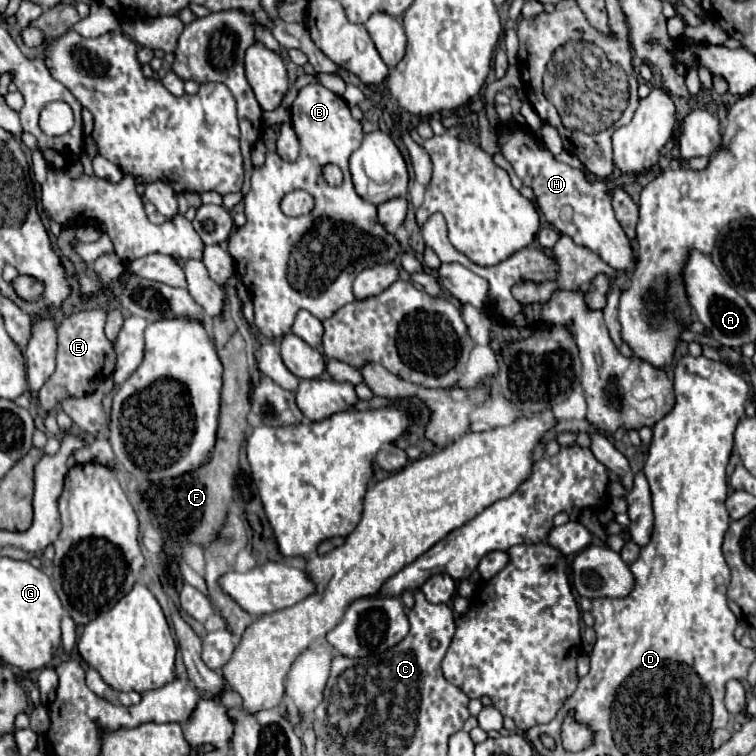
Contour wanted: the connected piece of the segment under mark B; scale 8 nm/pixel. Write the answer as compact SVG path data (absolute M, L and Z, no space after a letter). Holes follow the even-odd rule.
M320 82L304 86L292 104L292 128L300 140L298 160L286 162L286 160L280 160L278 154L270 154L270 152L266 154L266 164L254 170L252 190L244 196L244 212L248 222L242 228L234 230L234 234L228 240L228 250L234 258L236 274L248 288L254 302L256 326L260 328L262 334L270 338L286 336L292 328L292 322L298 310L302 308L314 314L320 322L328 320L338 308L354 300L354 294L352 294L354 276L350 274L354 274L356 268L388 264L400 252L400 244L394 238L394 234L386 232L386 228L382 228L382 224L378 222L376 206L364 200L362 196L358 196L352 186L348 158L360 146L364 132L362 132L362 124L352 118L344 98L330 92ZM328 164L340 166L344 174L344 182L340 186L330 186L324 180L324 166ZM292 190L306 190L308 194L312 194L314 210L310 214L298 216L298 218L288 218L286 214L282 214L280 198Z

